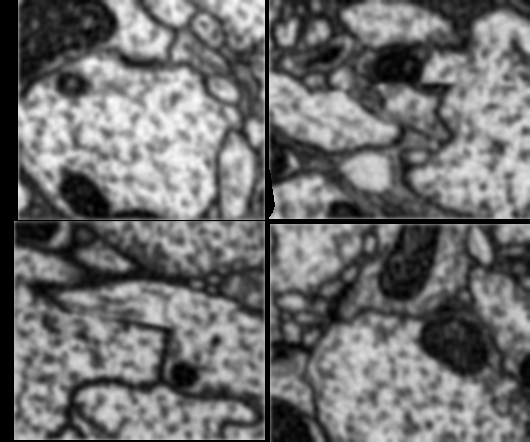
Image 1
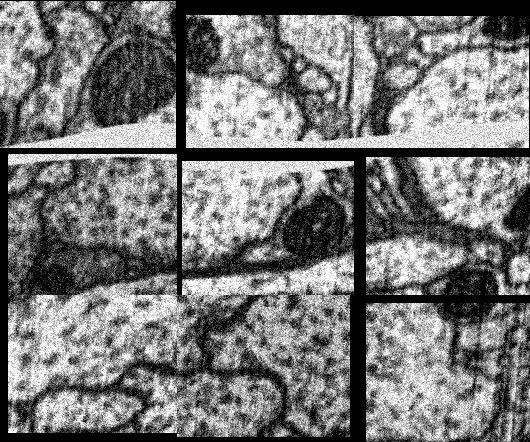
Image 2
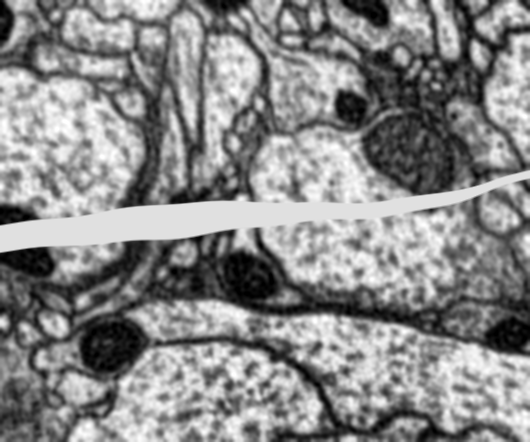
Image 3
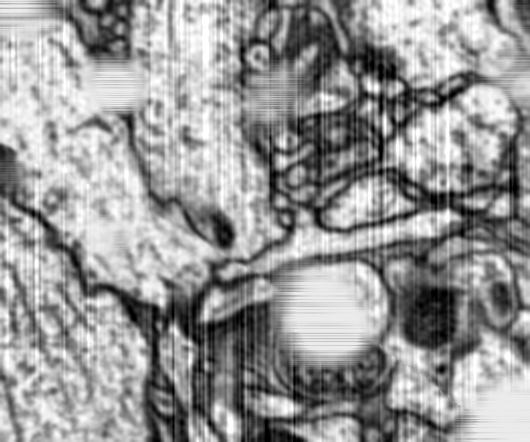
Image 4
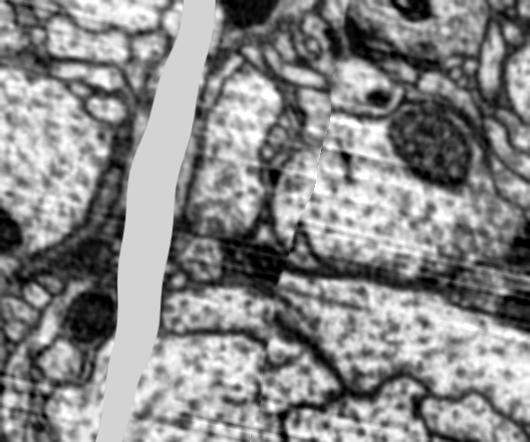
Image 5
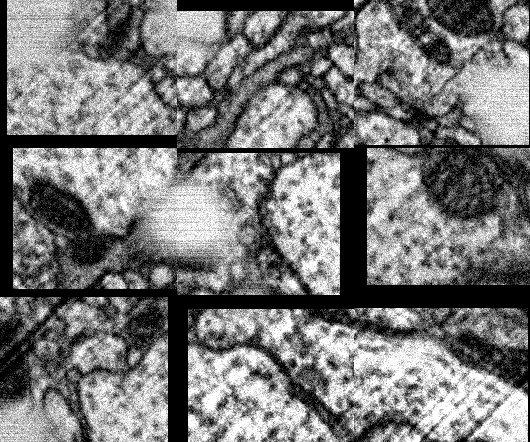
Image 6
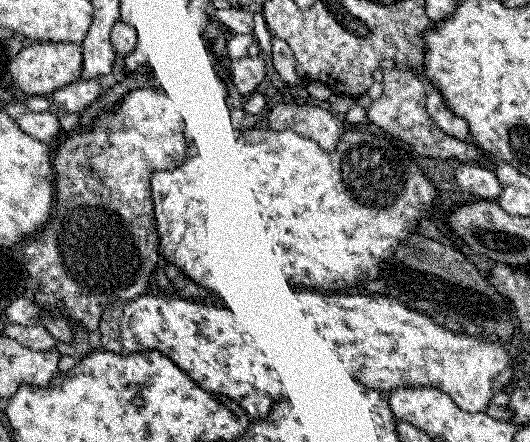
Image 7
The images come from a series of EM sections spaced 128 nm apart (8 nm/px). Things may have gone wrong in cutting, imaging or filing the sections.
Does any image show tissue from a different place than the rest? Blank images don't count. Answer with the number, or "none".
4

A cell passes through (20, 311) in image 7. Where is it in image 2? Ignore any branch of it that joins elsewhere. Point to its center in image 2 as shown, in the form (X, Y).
(520, 267)

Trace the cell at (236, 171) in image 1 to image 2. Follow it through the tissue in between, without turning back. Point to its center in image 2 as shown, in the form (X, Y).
(360, 65)

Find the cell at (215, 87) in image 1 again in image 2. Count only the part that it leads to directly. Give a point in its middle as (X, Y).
(399, 76)

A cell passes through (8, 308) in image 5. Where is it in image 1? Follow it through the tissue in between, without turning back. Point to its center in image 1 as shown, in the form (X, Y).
(285, 33)

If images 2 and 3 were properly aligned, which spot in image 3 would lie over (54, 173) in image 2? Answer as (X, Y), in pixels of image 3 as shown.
(509, 222)

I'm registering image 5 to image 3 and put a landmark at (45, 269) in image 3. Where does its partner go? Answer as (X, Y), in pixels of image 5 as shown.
(21, 244)

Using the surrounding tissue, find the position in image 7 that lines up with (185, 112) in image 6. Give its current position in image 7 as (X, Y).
(68, 119)

